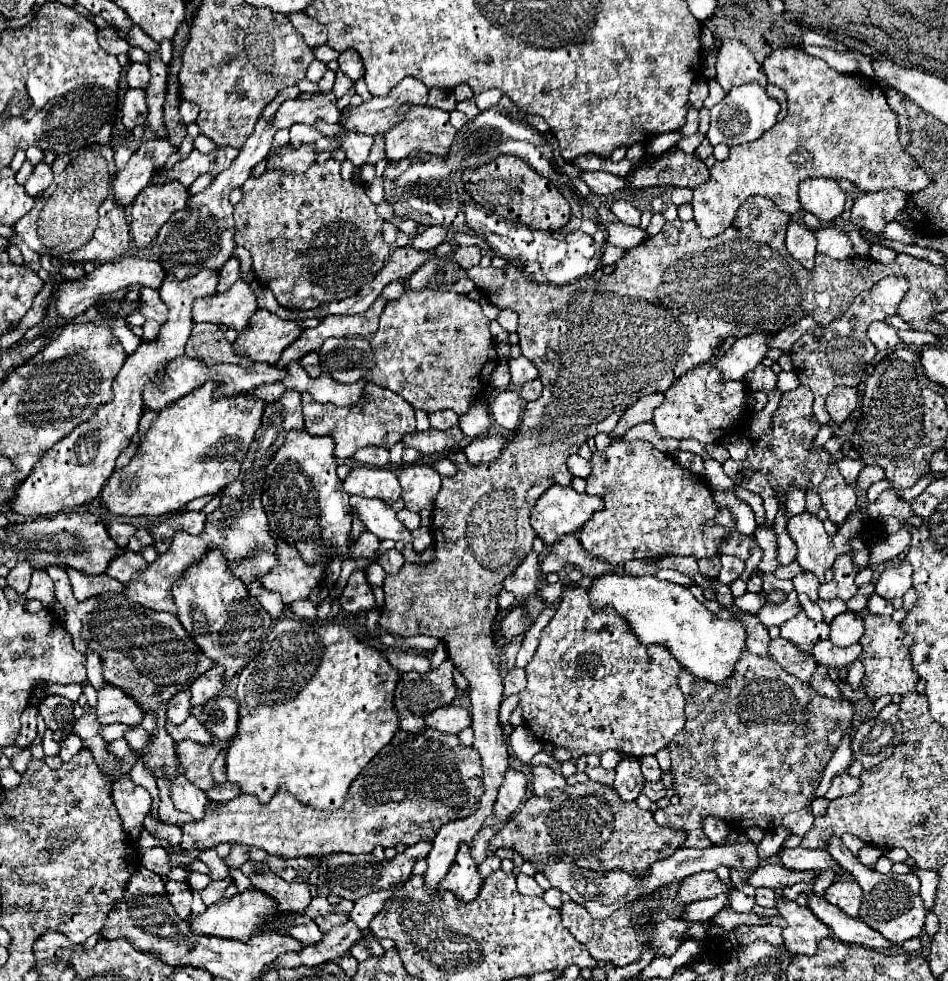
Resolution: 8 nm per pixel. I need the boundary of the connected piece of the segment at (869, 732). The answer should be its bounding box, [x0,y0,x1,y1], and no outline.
[851,704,901,770]

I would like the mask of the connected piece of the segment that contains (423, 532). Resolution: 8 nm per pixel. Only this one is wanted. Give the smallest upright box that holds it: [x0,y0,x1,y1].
[411,528,433,552]

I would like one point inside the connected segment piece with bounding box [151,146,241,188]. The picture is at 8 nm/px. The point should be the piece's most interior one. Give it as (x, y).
(220, 158)

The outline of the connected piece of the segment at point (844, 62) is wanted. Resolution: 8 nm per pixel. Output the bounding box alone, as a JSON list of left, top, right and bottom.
[801,46,873,74]

